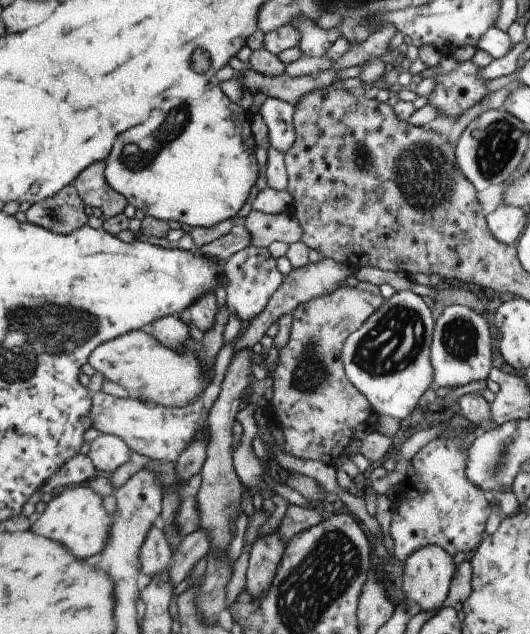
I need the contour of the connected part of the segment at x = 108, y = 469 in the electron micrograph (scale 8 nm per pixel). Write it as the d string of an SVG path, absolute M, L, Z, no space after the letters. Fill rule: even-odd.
M103 434L101 438L91 442L89 456L95 460L101 474L111 476L117 468L121 468L125 462L131 460L133 452L135 450L123 438L113 434Z

